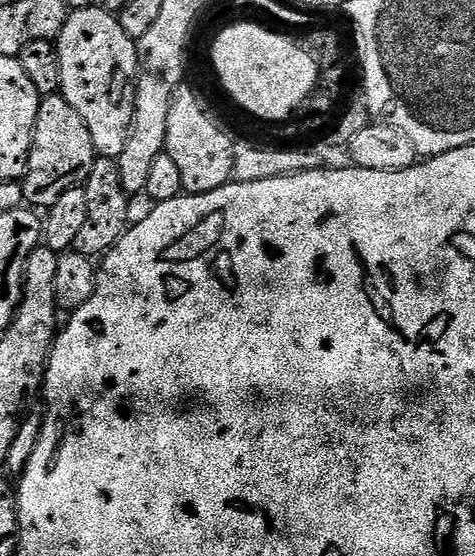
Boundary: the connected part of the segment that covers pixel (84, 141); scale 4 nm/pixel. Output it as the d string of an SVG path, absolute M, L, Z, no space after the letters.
M60 94L46 95L41 101L39 118L36 120L27 174L25 179L20 181L25 204L37 210L48 210L52 204L59 202L62 194L67 194L67 190L84 185L85 179L91 174L91 166L95 166L98 158L95 146L91 142L91 130L87 128L83 118L79 118L79 110L75 110L75 106L71 106L71 102L67 102Z

